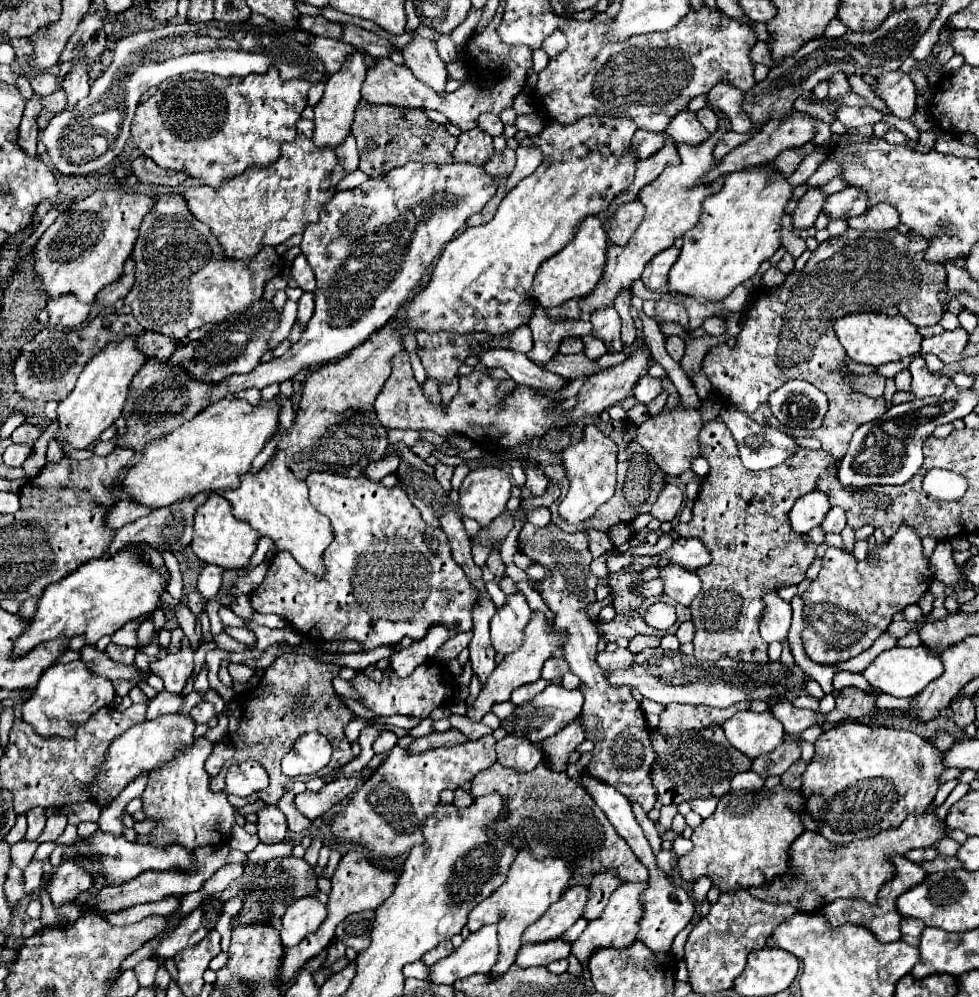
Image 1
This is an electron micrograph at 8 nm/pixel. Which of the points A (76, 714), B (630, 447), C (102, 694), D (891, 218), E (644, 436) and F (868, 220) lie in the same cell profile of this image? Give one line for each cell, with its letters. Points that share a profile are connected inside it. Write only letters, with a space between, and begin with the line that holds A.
A C
B
D F
E

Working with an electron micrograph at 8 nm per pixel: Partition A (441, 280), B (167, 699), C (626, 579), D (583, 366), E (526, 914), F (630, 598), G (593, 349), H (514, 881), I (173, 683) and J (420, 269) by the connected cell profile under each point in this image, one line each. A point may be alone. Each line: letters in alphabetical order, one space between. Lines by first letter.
A
B
C F
D
E H
G
I
J

